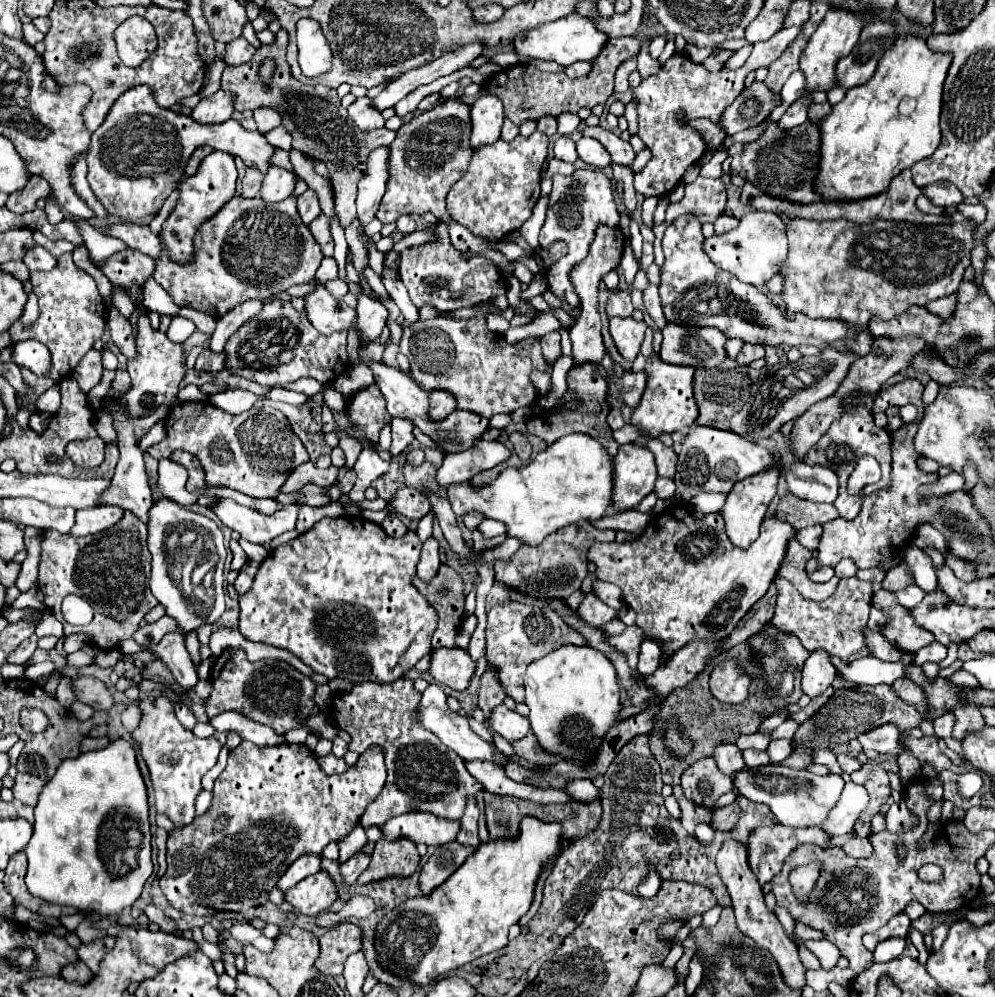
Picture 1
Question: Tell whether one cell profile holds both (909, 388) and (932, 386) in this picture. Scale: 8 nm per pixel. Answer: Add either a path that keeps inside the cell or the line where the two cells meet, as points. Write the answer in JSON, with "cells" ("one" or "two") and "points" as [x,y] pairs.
{"cells":"two","points":[[925,385],[921,400],[923,401],[923,404],[926,408]]}

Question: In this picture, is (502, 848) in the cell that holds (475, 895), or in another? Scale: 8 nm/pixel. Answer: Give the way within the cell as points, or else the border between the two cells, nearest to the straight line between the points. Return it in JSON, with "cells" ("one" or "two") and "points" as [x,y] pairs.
{"cells":"one","points":[[488,876]]}

